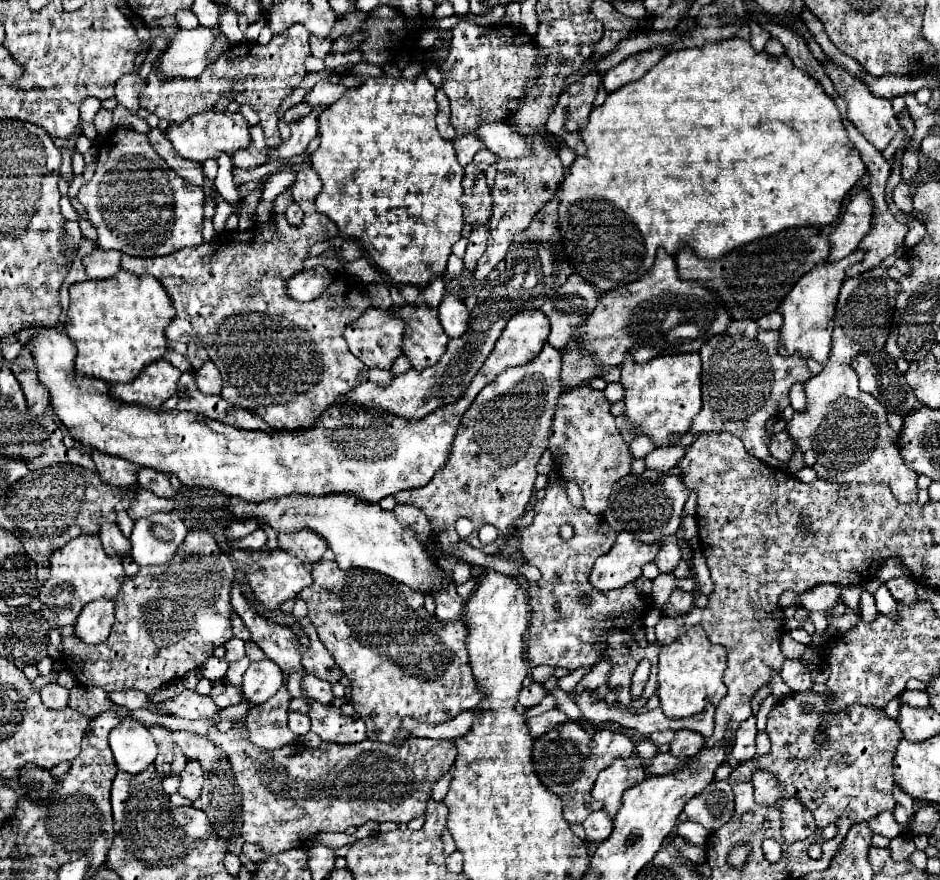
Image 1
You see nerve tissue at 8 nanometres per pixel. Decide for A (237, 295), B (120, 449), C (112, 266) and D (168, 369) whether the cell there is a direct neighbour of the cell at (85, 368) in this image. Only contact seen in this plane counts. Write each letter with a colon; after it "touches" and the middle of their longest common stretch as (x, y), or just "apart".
A: touches (165, 292)
B: touches (74, 359)
C: touches (104, 278)
D: touches (138, 374)

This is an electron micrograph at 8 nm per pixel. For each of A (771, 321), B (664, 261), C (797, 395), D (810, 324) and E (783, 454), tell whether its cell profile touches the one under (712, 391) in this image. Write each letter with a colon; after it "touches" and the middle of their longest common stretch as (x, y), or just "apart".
A: touches (765, 329)
B: touches (715, 334)
C: touches (790, 390)
D: touches (786, 356)
E: touches (769, 451)

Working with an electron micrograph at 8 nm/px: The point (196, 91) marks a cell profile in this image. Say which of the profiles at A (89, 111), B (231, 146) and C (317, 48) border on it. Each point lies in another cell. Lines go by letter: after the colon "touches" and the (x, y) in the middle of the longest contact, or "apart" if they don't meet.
A: apart
B: touches (191, 116)
C: touches (308, 44)

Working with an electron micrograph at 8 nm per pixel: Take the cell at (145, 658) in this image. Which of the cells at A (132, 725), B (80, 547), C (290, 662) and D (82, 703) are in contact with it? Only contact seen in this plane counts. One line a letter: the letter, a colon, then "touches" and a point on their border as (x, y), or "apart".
A: apart
B: touches (120, 588)
C: touches (230, 597)
D: touches (93, 686)

